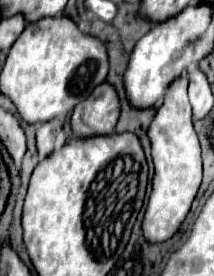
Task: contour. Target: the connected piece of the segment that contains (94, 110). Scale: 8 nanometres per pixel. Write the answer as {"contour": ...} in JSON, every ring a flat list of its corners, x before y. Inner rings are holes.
{"contour":[[99,84,87,100,73,110,71,128,77,138,113,134,121,114,121,100,113,84]]}

